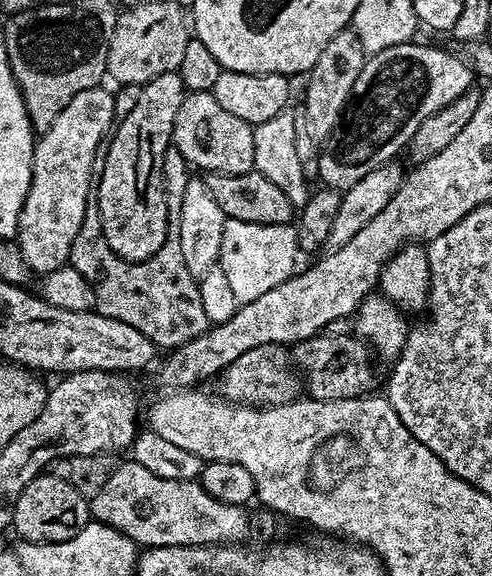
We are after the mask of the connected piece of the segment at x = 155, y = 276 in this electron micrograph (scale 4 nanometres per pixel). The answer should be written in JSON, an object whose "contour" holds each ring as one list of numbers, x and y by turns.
{"contour":[[170,175,167,180,167,195,169,198,169,233,159,246,159,250,146,260,124,260,111,246,107,246,107,238,103,238,103,226,99,218,99,206,96,195,87,198,83,226,79,226,79,234,75,234,75,242,71,246,69,263,87,282,93,291,93,303,96,311,102,312,107,318,119,318,119,322,127,322,127,326,135,326,139,334,147,334,151,342,161,350,181,348,187,342,199,338,210,328,209,319,203,310,203,298,198,279,187,270,187,262,183,260,183,246,179,246,179,210,183,206,183,190,186,177]]}

